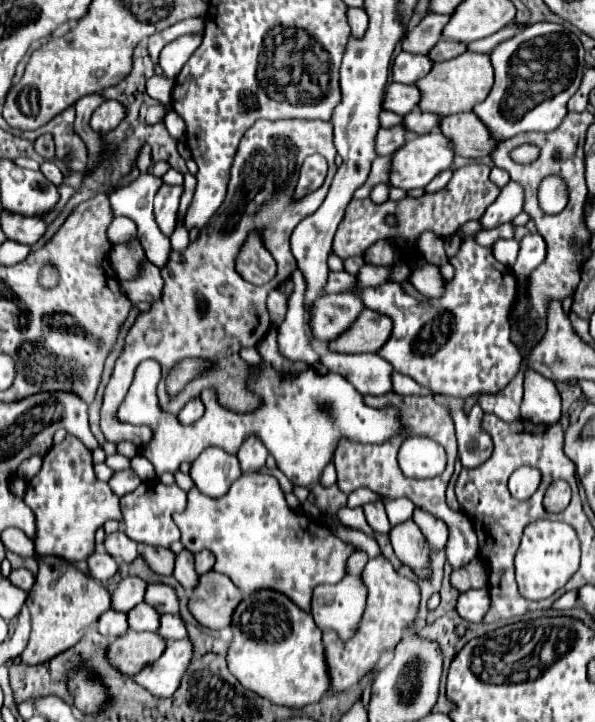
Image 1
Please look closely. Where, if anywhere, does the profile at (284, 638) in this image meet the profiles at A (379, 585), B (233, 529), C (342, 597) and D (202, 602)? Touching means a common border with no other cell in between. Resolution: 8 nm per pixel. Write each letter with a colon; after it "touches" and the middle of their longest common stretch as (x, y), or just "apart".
A: touches (326, 662)
B: touches (283, 595)
C: touches (315, 622)
D: touches (235, 610)

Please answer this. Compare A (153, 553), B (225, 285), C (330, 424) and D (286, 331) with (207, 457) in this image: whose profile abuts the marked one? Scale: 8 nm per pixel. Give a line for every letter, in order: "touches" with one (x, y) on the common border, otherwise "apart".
A: apart
B: apart
C: touches (213, 446)
D: apart

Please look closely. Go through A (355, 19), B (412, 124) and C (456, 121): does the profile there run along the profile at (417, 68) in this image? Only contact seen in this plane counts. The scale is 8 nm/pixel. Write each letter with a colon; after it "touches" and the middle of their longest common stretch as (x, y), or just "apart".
A: apart
B: apart
C: apart

